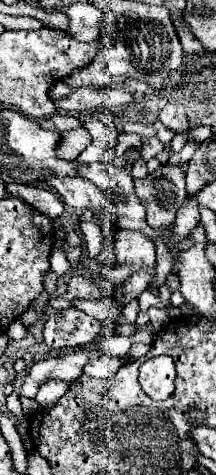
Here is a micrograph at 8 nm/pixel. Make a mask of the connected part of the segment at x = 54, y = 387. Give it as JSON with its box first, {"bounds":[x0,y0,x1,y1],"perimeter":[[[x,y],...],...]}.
{"bounds":[36,380,70,408],"perimeter":[[[48,380],[40,386],[38,394],[36,394],[36,402],[42,406],[42,408],[52,408],[62,394],[66,394],[70,388],[70,382],[64,382],[64,380]]]}

